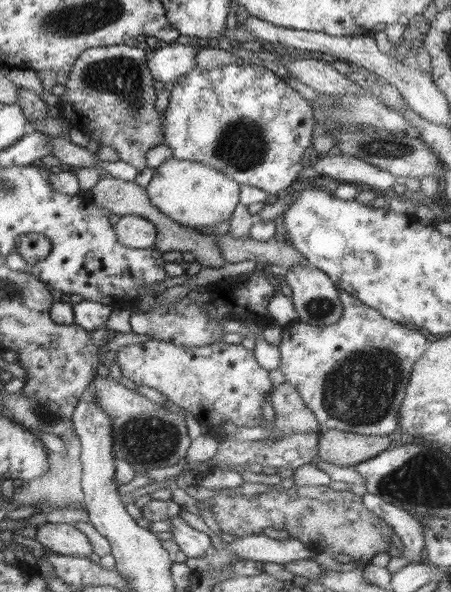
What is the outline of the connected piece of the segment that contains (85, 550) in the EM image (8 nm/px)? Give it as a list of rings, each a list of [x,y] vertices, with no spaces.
[[[73,523],[40,524],[35,539],[56,554],[88,558],[93,552],[87,535]]]

